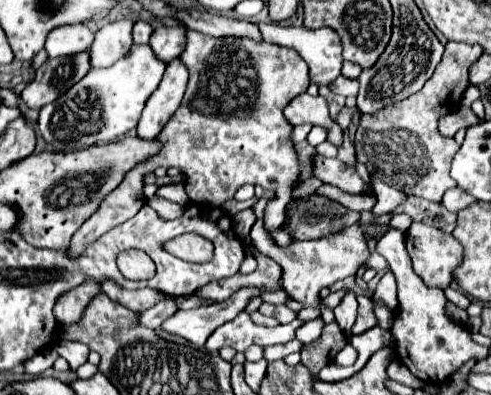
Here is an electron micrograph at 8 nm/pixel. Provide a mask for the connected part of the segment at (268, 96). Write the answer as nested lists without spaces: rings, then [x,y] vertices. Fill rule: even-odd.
[[[188,31],[188,43],[180,59],[190,71],[190,81],[188,81],[188,89],[184,93],[182,105],[158,135],[162,143],[162,149],[160,149],[162,153],[150,157],[148,163],[142,163],[136,169],[132,169],[122,181],[122,185],[106,197],[106,201],[100,205],[94,217],[90,217],[74,233],[70,255],[80,255],[92,241],[96,241],[100,235],[104,235],[112,227],[132,219],[144,207],[147,199],[143,194],[143,178],[146,173],[153,172],[156,167],[178,167],[186,177],[186,193],[190,201],[202,203],[208,207],[220,207],[224,201],[234,197],[240,185],[246,185],[246,183],[260,185],[262,189],[272,191],[275,196],[268,202],[265,209],[265,228],[278,247],[288,247],[296,241],[290,233],[277,231],[285,219],[286,205],[292,201],[292,189],[300,183],[298,175],[302,167],[298,163],[298,153],[292,141],[292,125],[286,121],[282,111],[296,95],[308,89],[310,79],[308,79],[306,63],[294,49],[288,49],[282,45],[272,45],[266,41],[254,43],[254,39],[236,39],[236,37],[214,39],[198,31]],[[200,107],[208,107],[208,115]]]

